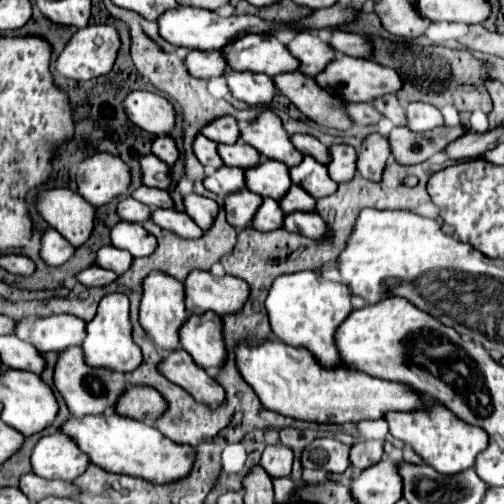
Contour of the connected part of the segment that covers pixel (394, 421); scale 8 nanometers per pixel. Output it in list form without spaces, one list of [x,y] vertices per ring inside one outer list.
[[[429,400],[429,408],[409,412],[385,412],[383,418],[387,420],[393,438],[401,438],[403,444],[411,446],[425,460],[425,464],[433,466],[441,474],[457,474],[465,468],[471,468],[477,454],[489,444],[489,436],[483,428],[463,422],[447,406],[441,406],[441,402],[435,400]]]

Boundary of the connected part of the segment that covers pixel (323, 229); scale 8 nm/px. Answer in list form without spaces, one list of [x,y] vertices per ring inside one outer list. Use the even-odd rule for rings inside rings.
[[[293,212],[293,216],[285,216],[285,230],[297,232],[305,238],[311,240],[323,240],[329,234],[329,226],[319,214],[303,214],[303,212]]]

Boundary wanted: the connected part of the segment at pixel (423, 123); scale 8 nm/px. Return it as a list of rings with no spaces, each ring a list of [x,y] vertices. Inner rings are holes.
[[[411,102],[407,106],[407,120],[413,132],[427,132],[437,126],[443,126],[441,112],[425,102]]]

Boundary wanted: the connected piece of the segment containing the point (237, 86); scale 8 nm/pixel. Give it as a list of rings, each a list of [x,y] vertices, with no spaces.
[[[229,70],[225,78],[231,94],[249,106],[271,104],[271,100],[275,98],[275,82],[271,76]]]

